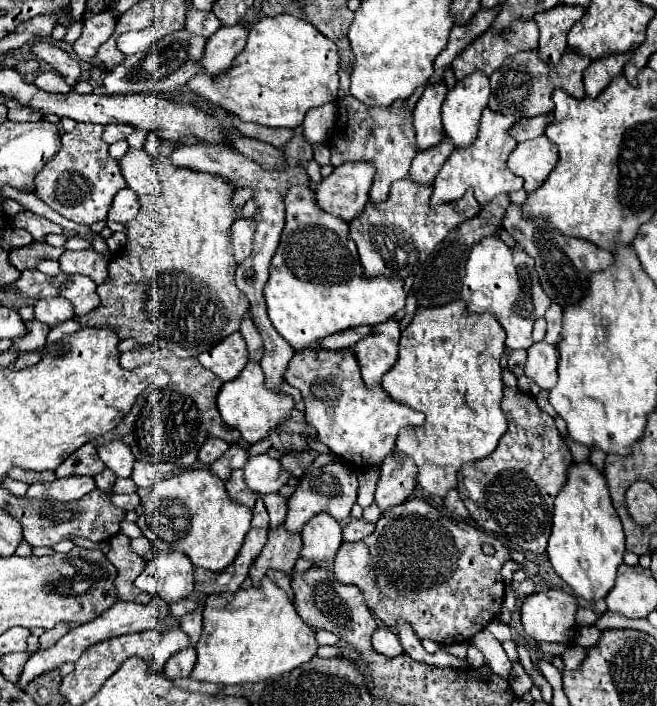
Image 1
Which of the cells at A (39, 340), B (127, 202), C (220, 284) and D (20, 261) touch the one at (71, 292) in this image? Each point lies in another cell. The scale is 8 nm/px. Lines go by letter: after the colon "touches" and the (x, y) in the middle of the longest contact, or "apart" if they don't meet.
A: apart
B: apart
C: touches (93, 308)
D: apart

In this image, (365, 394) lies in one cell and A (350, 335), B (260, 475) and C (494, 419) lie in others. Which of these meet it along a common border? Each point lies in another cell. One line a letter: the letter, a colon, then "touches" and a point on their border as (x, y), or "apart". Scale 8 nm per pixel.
A: touches (335, 349)
B: apart
C: touches (410, 408)

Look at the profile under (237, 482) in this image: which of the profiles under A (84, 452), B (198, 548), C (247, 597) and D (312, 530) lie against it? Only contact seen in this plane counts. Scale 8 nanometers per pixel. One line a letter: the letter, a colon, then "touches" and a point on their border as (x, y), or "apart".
A: apart
B: touches (235, 500)
C: apart
D: apart

